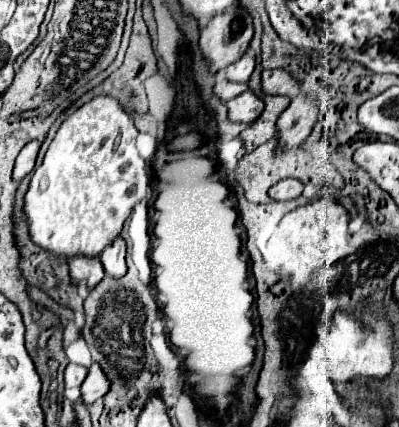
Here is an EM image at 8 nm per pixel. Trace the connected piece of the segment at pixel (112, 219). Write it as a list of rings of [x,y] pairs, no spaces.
[[[98,96],[72,112],[56,132],[56,138],[48,146],[42,164],[30,178],[28,192],[24,194],[24,216],[28,220],[28,232],[36,246],[46,252],[54,252],[66,260],[74,256],[100,258],[122,232],[124,222],[130,218],[134,206],[140,200],[148,200],[150,180],[146,176],[146,162],[136,148],[138,130],[132,118],[110,96]]]

